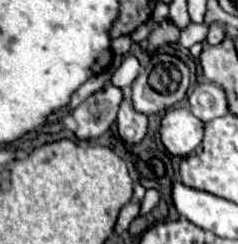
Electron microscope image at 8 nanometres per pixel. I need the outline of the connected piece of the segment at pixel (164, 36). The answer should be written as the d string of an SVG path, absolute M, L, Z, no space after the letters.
M167 17L163 19L161 23L155 23L153 25L153 31L149 35L149 53L153 53L157 47L165 45L165 43L171 43L171 41L177 41L179 39L179 29L177 25Z

